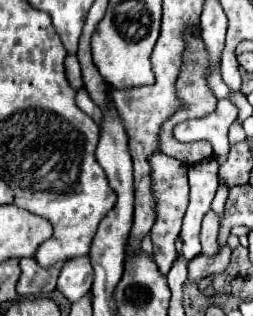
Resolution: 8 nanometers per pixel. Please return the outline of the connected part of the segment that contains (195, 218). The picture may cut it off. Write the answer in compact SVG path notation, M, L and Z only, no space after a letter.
M204 159L200 163L190 165L188 179L190 179L190 205L184 215L184 225L180 233L182 257L186 261L190 261L202 251L198 235L200 235L202 217L206 215L206 211L210 211L212 199L218 189L218 161Z

